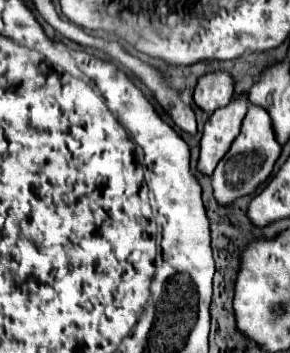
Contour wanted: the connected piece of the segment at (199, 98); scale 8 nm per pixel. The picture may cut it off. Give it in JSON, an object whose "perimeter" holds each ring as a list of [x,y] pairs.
{"perimeter":[[[230,72],[204,74],[194,90],[194,102],[208,114],[226,106],[234,94],[234,80]]]}

